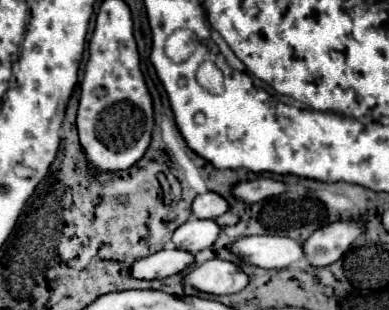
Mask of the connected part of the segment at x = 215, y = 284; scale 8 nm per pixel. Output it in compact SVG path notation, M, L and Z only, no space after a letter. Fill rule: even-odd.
M213 258L191 268L183 282L205 294L235 294L247 286L249 278L233 262Z

